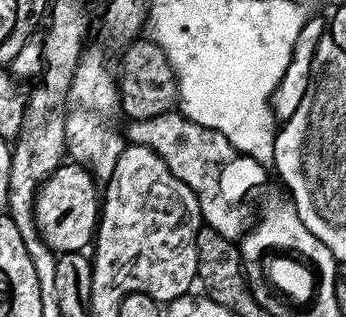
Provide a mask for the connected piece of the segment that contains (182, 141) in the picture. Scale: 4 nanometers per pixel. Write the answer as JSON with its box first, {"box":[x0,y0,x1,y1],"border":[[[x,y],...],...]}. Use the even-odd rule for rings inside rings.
{"box":[124,109,267,240],"border":[[[178,109],[147,119],[131,119],[125,125],[124,135],[130,143],[152,149],[152,153],[156,153],[160,161],[164,161],[164,165],[168,165],[168,169],[192,189],[205,226],[228,240],[241,240],[252,223],[250,211],[245,207],[246,198],[253,187],[262,187],[266,183],[267,168],[263,164],[240,154],[224,133],[186,118]]]}

